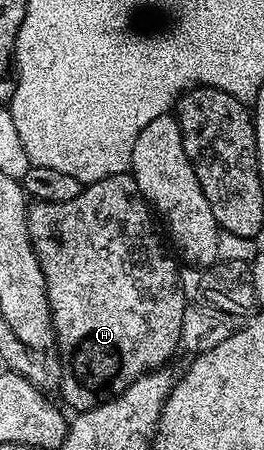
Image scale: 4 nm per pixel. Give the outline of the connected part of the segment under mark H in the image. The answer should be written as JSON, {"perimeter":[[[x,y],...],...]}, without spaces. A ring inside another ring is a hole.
{"perimeter":[[[129,173],[109,175],[106,179],[83,186],[82,192],[76,197],[72,197],[72,201],[63,203],[31,202],[26,216],[28,217],[30,240],[34,246],[36,257],[40,261],[40,269],[44,273],[46,282],[46,296],[50,302],[50,318],[54,324],[56,359],[60,364],[60,371],[62,367],[62,397],[67,403],[65,406],[67,408],[69,408],[68,406],[74,407],[75,412],[87,411],[96,405],[108,402],[115,395],[124,393],[124,389],[128,389],[128,385],[135,383],[147,371],[165,368],[166,362],[173,357],[174,350],[179,350],[182,341],[180,324],[184,321],[184,309],[188,302],[188,296],[186,296],[185,289],[182,288],[182,275],[178,272],[179,260],[173,254],[170,256],[166,252],[167,244],[164,239],[164,244],[162,244],[162,239],[158,236],[157,229],[154,228],[155,216],[152,214],[152,208],[140,193],[134,176]]]}

